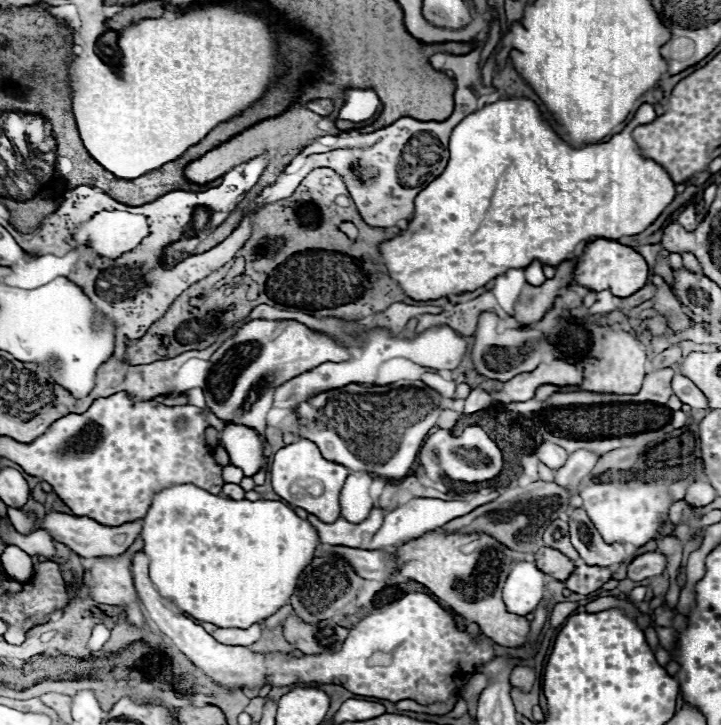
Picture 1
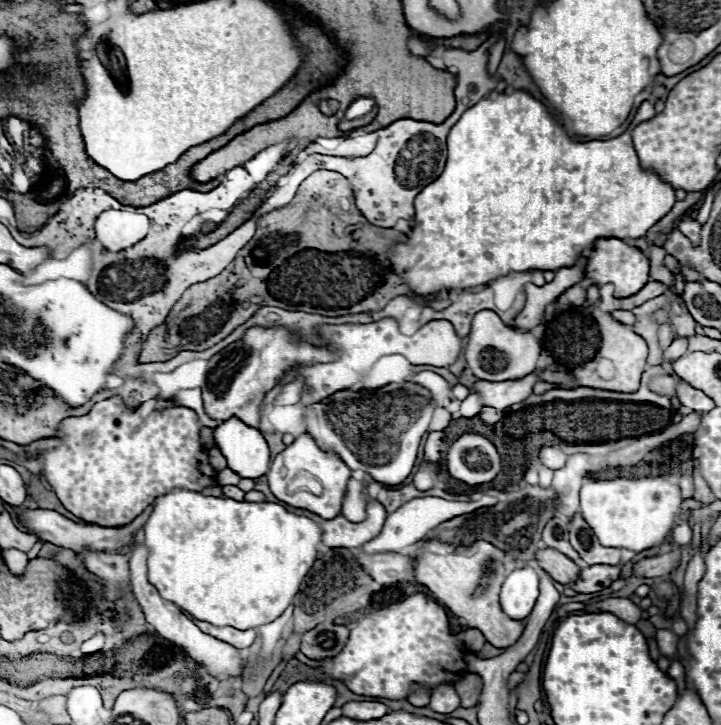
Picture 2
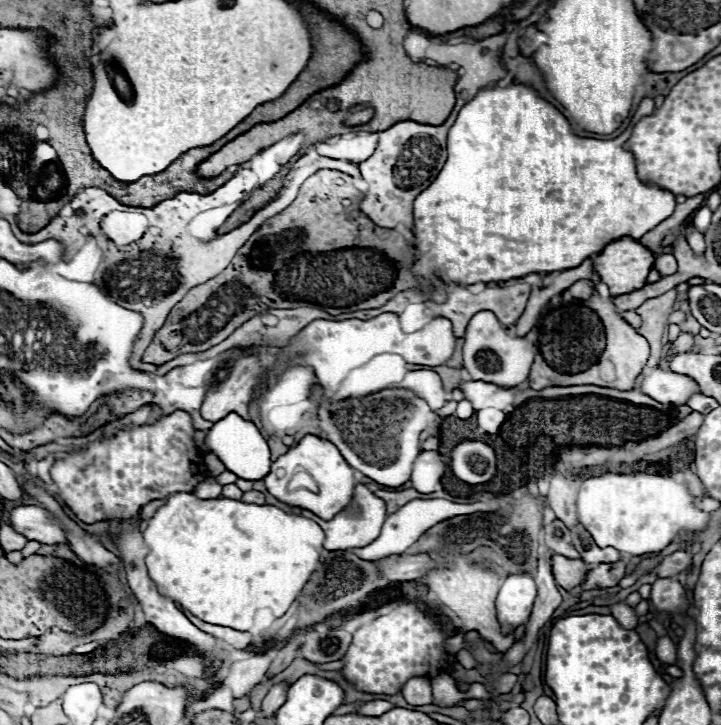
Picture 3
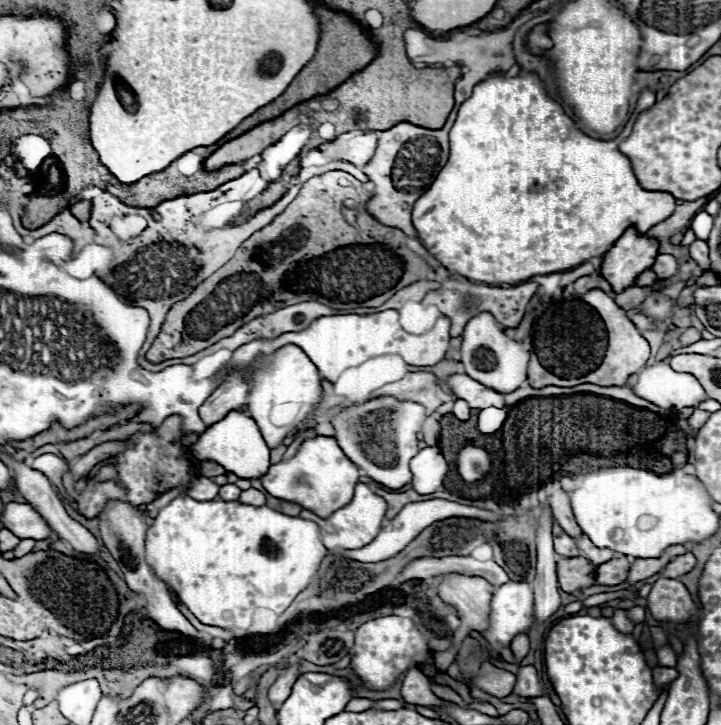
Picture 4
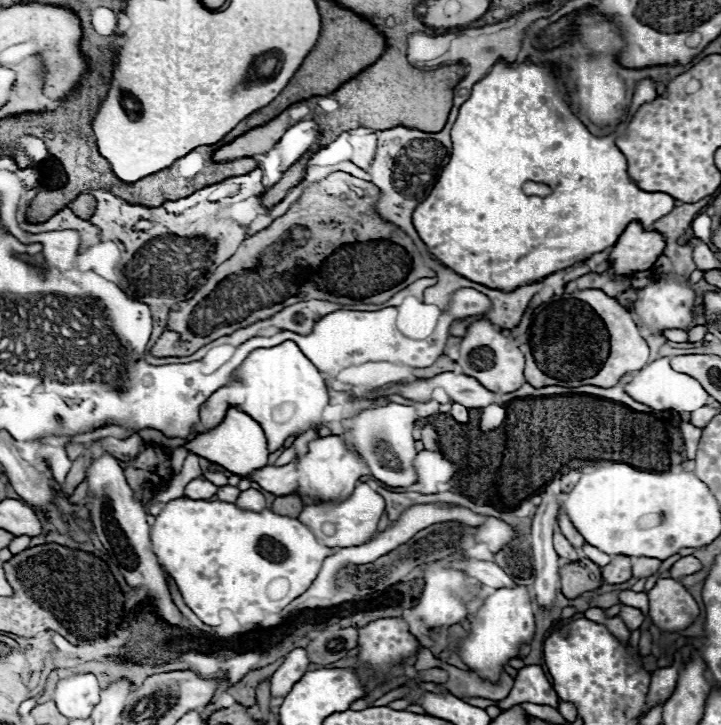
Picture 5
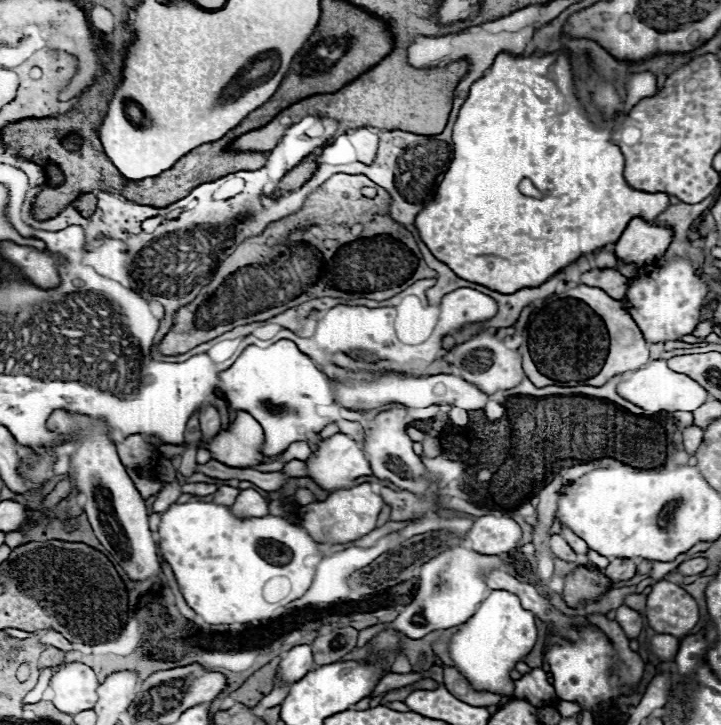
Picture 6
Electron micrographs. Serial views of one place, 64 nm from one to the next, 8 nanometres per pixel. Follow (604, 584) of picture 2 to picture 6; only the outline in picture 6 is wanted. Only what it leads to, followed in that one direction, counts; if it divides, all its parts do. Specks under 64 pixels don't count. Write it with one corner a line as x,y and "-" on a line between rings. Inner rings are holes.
616,558
608,564
608,568
604,572
606,572
606,576
610,576
612,582
624,582
636,574
636,566
630,558

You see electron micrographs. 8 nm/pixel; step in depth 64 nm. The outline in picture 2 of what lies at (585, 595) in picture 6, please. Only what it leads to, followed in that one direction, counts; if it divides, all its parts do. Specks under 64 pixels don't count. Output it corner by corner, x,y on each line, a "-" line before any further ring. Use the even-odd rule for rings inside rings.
544,548
536,552
536,562
542,570
550,572
550,576
560,582
560,584
570,584
578,578
580,566
574,564
570,558
562,556
558,550
552,548

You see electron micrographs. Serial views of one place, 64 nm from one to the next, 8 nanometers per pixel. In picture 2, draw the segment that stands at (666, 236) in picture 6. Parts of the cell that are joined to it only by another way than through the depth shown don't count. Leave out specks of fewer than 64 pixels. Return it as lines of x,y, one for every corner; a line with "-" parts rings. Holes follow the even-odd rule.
602,238
602,240
596,240
592,252
588,254
584,278
592,280
592,284
596,284
598,288
604,284
612,284
614,296
626,298
626,296
632,296
634,292
638,292
650,280
648,270
650,270
650,262
638,248
628,246
618,238

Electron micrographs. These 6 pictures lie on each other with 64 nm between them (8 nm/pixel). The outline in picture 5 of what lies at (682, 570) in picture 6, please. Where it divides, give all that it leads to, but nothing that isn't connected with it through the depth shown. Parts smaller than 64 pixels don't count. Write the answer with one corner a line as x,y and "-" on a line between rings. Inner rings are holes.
686,556
686,558
680,558
676,564
672,564
668,574
670,574
670,578
680,578
680,576
688,576
688,574
698,572
700,568
702,568
702,564
698,558

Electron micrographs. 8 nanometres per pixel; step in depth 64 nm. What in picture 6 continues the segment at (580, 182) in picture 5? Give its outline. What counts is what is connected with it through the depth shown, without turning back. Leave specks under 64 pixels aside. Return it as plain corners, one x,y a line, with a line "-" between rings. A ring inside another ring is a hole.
558,52
558,54
528,56
528,58
512,56
512,54
498,54
490,72
486,76
482,76
482,80
476,80
472,84
470,96
462,104
458,120
454,122
454,130
452,130
454,156
450,160
450,166
444,174
444,180
438,184
434,200
430,200
430,204
426,204
426,208
422,208
422,212
418,212
418,216
416,216
416,228
420,232
422,242
430,248
430,252
440,262
450,266
452,272
456,272
460,278
488,286
488,288
494,288
496,292
518,292
518,288
540,286
542,282
546,282
550,276
554,276
558,270
566,268
568,264
572,264
580,256
584,256
588,252
596,252
596,250
604,248
606,244
616,242
632,218
644,218
646,222
656,220
656,216
660,216
670,206
668,194
664,194
664,192
642,192
642,190
634,190
626,184
626,180
624,180
624,156
622,156
620,148
616,144
612,144
610,134
612,134
612,130
594,126
594,122
586,116
586,112
584,112
584,108
582,108
582,104
580,104
580,100
574,92
572,66
570,66
568,54
-
524,178
532,180
536,184
536,188
540,188
542,192
548,192
548,194
542,200
524,196
518,190
518,184

